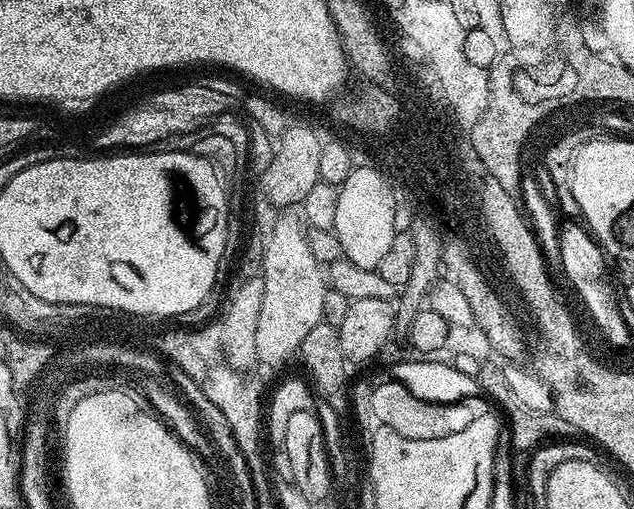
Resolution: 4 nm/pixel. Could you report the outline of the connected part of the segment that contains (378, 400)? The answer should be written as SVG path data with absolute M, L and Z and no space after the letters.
M392 380L390 385L380 387L373 399L375 413L383 418L384 426L394 428L402 436L410 440L438 440L442 436L454 436L454 432L462 432L462 428L470 428L474 420L482 420L482 416L490 413L490 402L487 397L475 396L454 403L431 403L414 396L409 388Z

